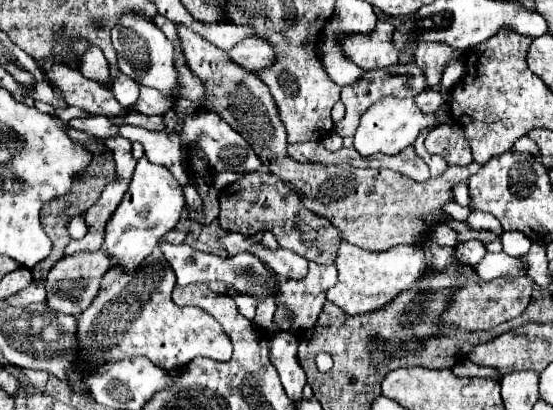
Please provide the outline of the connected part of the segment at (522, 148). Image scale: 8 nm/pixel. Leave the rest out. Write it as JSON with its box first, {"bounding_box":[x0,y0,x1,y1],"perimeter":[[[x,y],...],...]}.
{"bounding_box":[513,137,537,155],"perimeter":[[[521,137],[521,139],[517,139],[515,141],[515,145],[513,145],[513,149],[515,151],[519,151],[519,153],[531,153],[531,155],[537,155],[537,145],[535,145],[535,141],[531,141],[529,137]]]}

